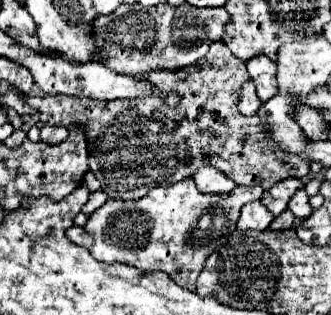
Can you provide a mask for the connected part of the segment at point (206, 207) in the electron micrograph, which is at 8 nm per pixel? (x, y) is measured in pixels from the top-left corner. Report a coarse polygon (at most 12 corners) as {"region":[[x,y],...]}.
{"region":[[258,185],[108,199],[90,253],[194,291]]}

